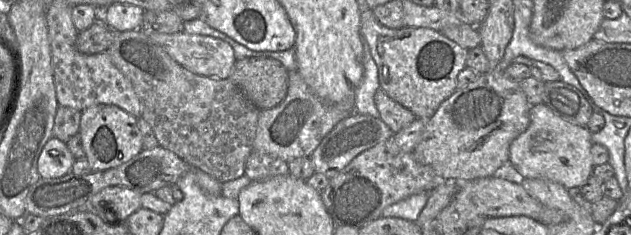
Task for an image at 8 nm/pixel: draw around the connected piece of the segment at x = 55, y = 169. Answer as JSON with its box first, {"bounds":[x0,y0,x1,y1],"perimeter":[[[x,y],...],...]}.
{"bounds":[37,137,75,179],"perimeter":[[[52,137],[39,155],[37,169],[43,179],[60,178],[71,172],[75,161],[66,143]]]}

